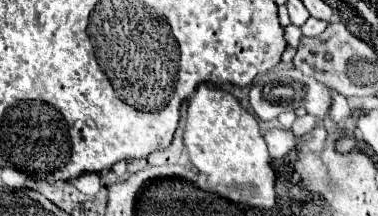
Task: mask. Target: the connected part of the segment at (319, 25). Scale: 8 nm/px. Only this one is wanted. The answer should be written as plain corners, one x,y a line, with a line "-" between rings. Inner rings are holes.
309,18
309,20
301,26
301,30
303,30
303,34
305,34
305,36
315,36
315,34
321,34
325,28
327,28
325,20
319,20
319,18

